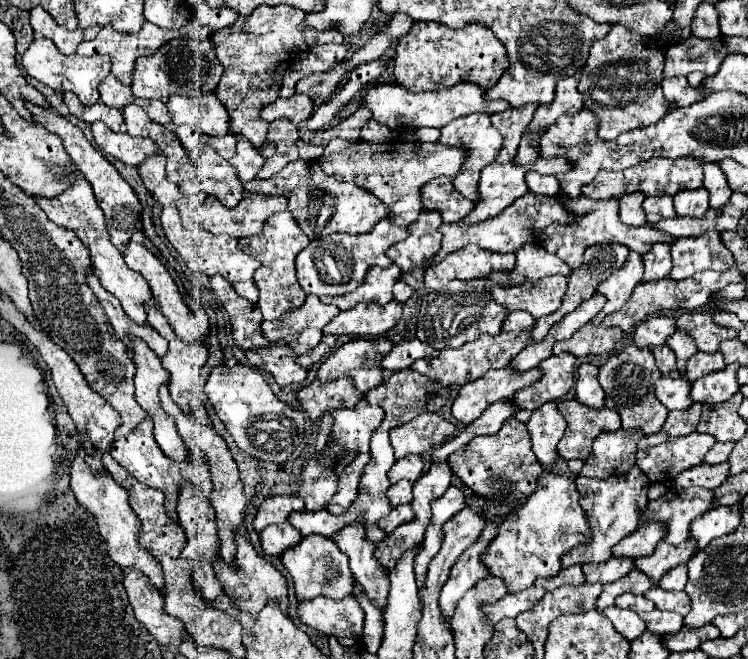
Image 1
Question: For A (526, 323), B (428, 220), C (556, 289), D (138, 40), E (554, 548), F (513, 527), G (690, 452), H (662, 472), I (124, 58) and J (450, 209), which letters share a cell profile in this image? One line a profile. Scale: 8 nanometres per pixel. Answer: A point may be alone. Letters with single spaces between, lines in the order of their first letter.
A
B
C
D I
E F
G H
J

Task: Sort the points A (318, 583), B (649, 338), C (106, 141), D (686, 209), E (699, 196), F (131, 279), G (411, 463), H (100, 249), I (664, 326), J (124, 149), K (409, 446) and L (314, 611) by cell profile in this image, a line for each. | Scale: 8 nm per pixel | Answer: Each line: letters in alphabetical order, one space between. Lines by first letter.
A
B I
C J
D E
F H
G
K
L

